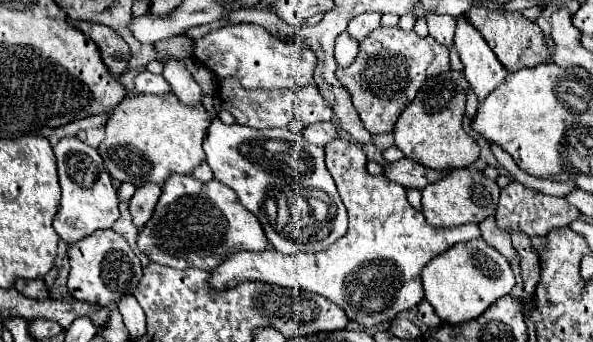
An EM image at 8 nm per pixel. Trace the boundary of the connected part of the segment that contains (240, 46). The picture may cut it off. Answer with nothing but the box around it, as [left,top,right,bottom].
[195,23,317,91]

